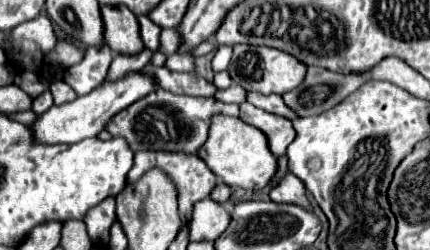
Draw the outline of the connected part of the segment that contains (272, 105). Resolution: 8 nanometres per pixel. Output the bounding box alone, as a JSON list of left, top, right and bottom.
[246,92,296,120]

